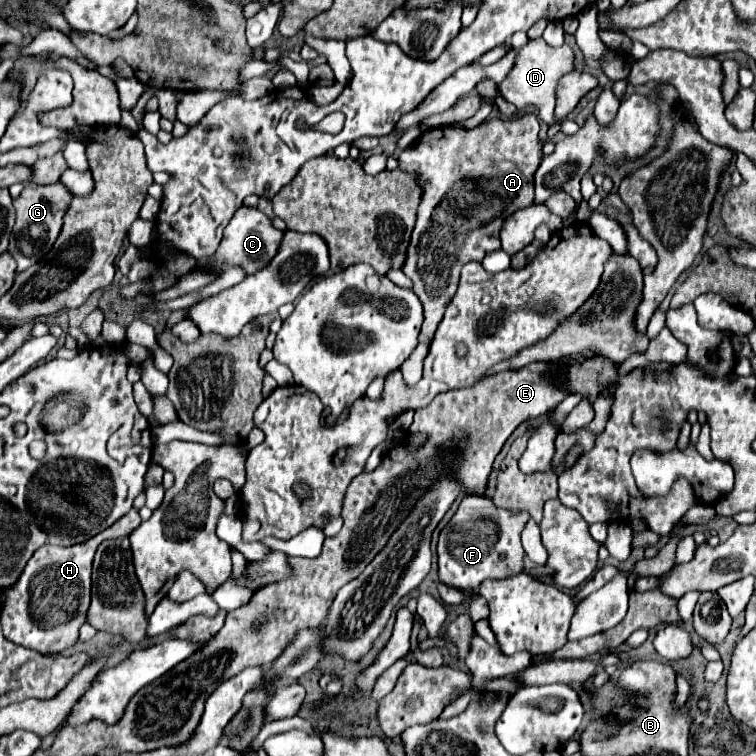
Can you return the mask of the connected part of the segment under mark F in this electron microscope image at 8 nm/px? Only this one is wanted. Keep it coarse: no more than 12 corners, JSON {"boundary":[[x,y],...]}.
{"boundary":[[465,496],[439,536],[439,578],[477,592],[523,570],[523,514]]}

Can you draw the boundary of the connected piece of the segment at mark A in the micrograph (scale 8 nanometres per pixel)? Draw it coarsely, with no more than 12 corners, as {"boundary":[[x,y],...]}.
{"boundary":[[539,120],[439,126],[399,154],[423,190],[403,272],[429,346],[465,262],[533,204]]}

